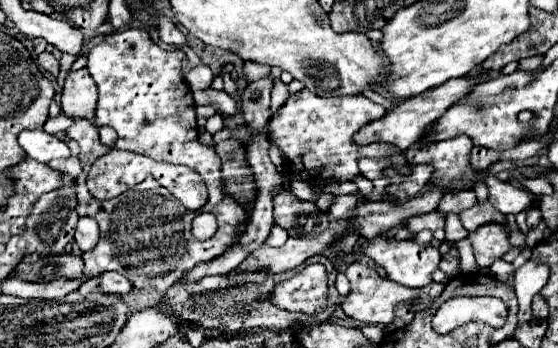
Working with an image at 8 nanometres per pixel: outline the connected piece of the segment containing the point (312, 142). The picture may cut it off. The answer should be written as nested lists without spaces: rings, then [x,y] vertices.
[[[302,89],[298,93],[292,93],[288,101],[276,113],[272,113],[272,121],[268,121],[268,141],[280,147],[290,171],[300,171],[294,173],[294,177],[308,185],[322,185],[322,181],[352,181],[360,175],[360,159],[368,157],[380,161],[390,151],[398,151],[396,145],[388,143],[356,145],[352,141],[356,131],[372,121],[382,119],[384,113],[386,109],[382,105],[376,105],[364,95],[328,99]]]

